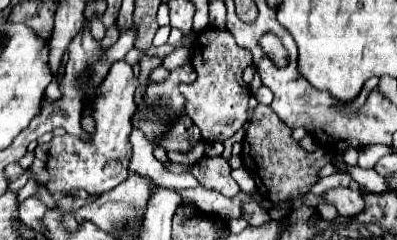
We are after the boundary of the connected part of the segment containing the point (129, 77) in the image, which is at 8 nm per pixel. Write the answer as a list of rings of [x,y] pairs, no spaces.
[[[125,61],[113,63],[105,81],[97,89],[97,97],[93,99],[93,117],[97,121],[97,133],[93,135],[91,145],[83,145],[83,141],[71,135],[53,137],[49,143],[39,145],[35,149],[33,165],[26,169],[20,178],[35,177],[47,191],[63,191],[67,195],[71,195],[71,189],[87,189],[87,193],[91,195],[101,195],[123,183],[129,175],[129,133],[133,127],[133,113],[137,109],[133,99],[135,89],[137,81],[131,65]]]

